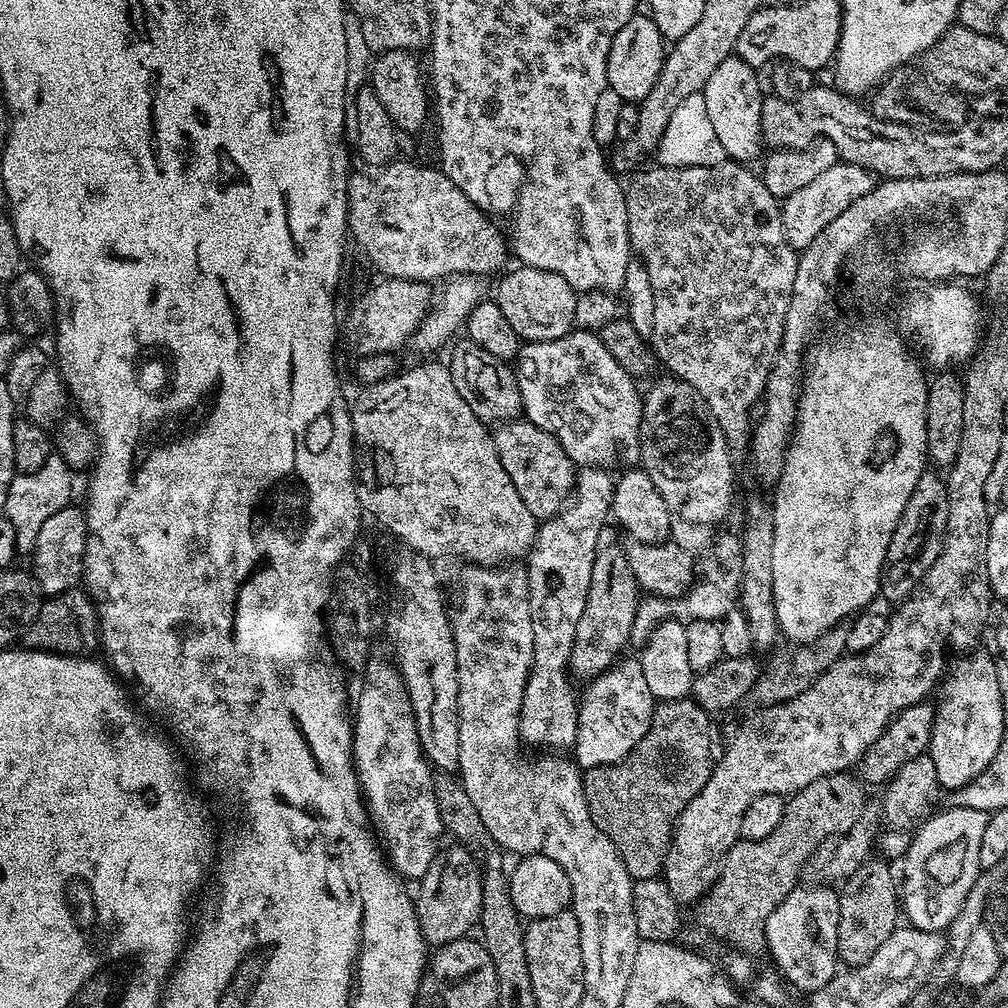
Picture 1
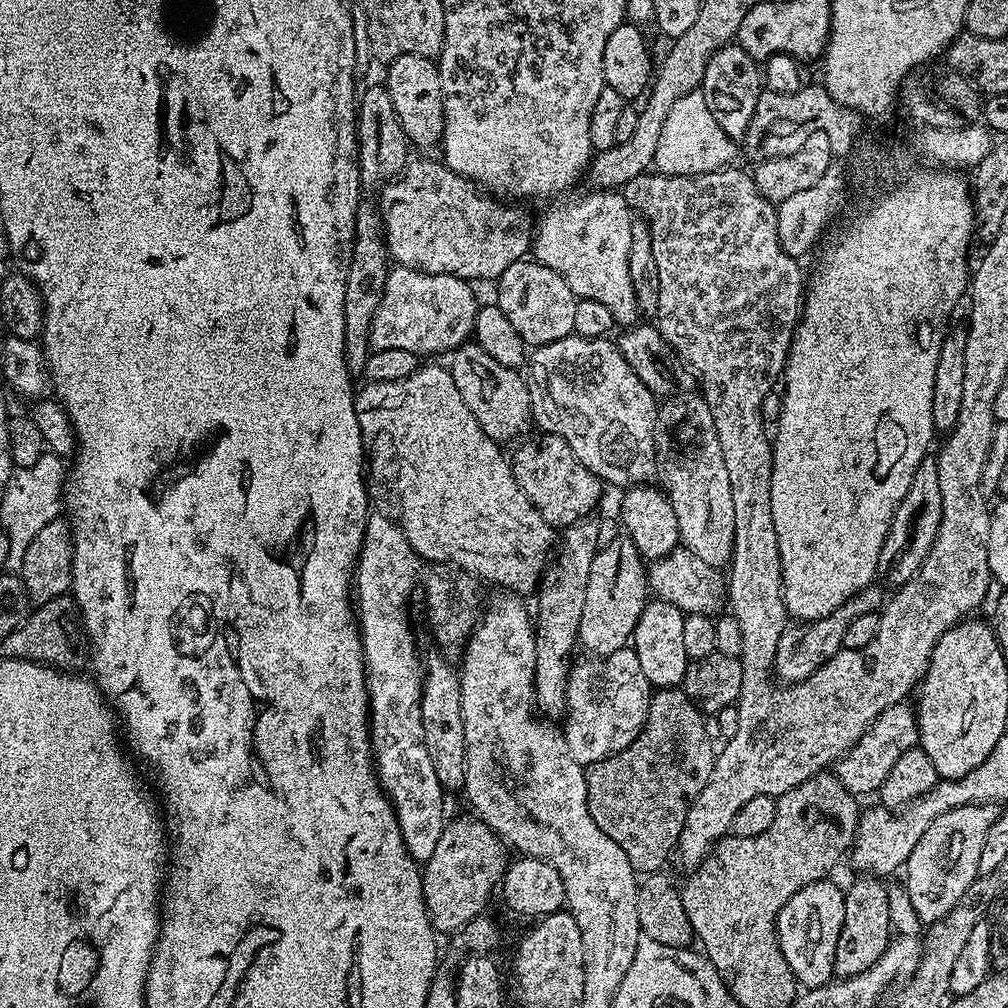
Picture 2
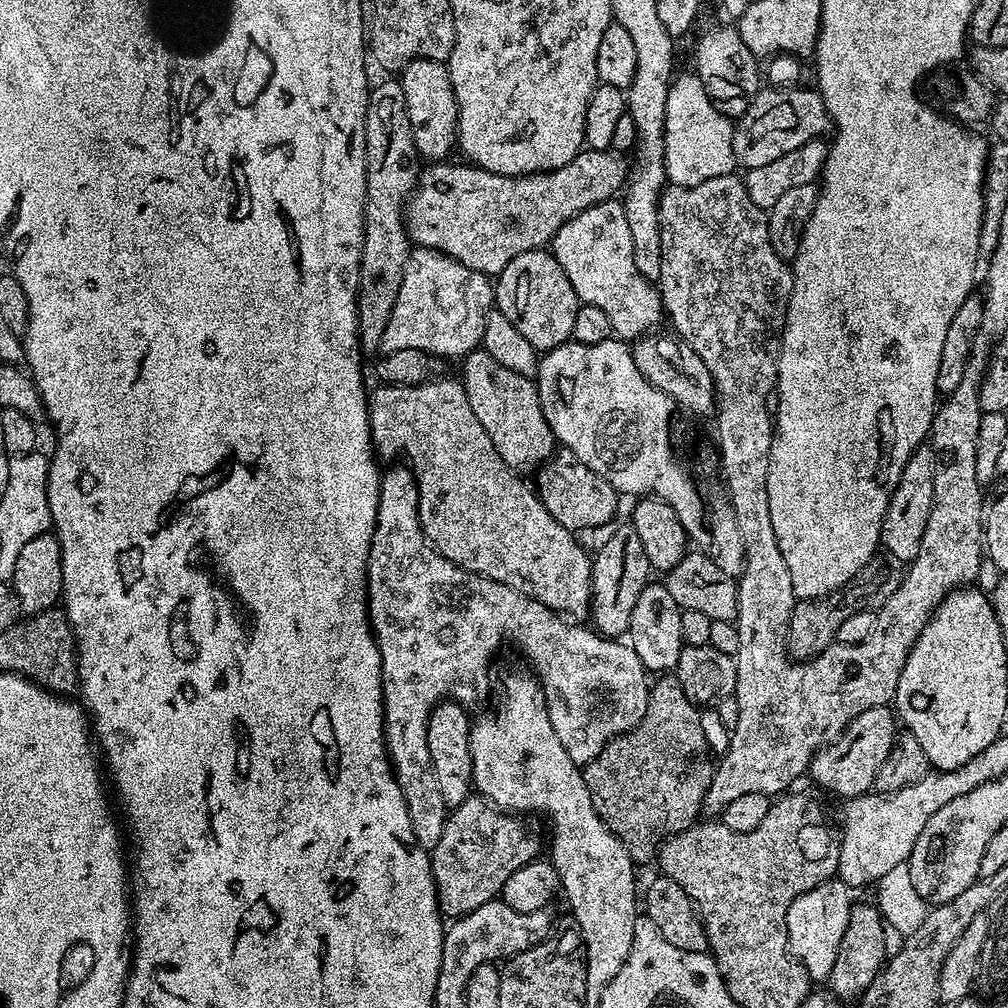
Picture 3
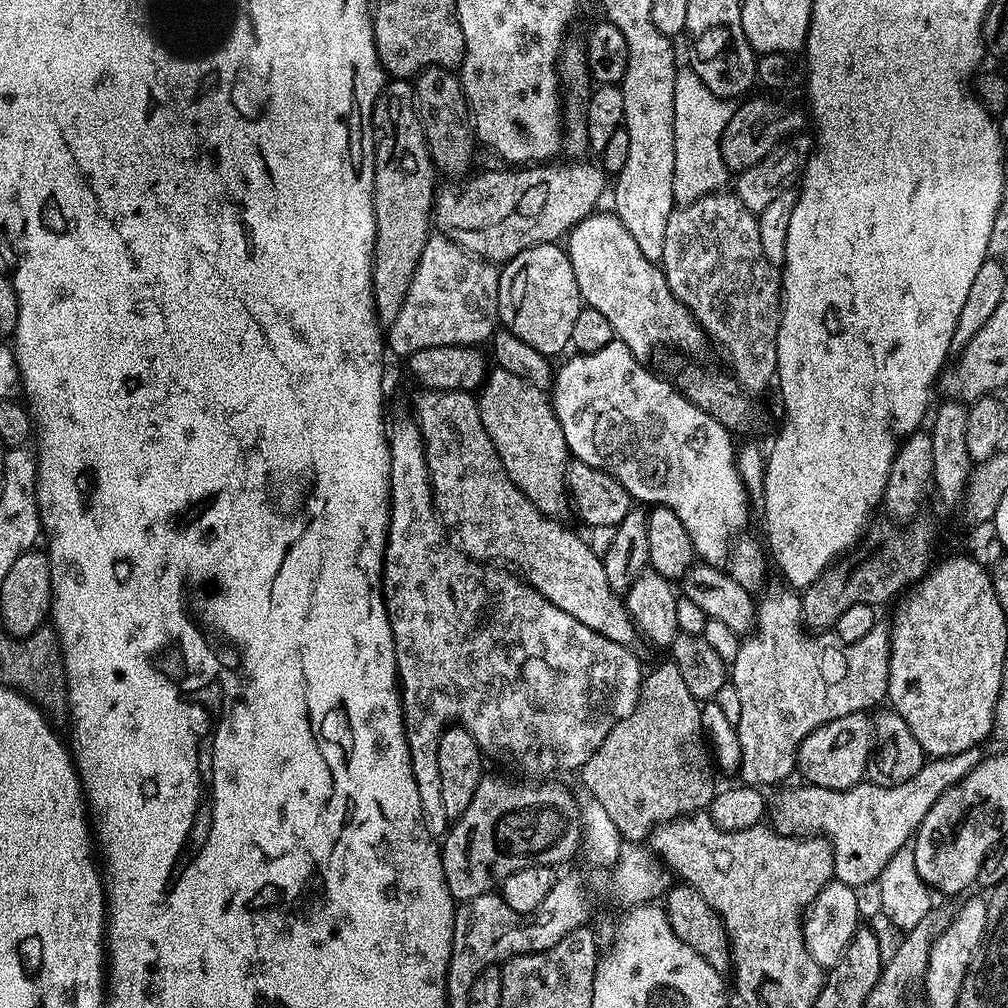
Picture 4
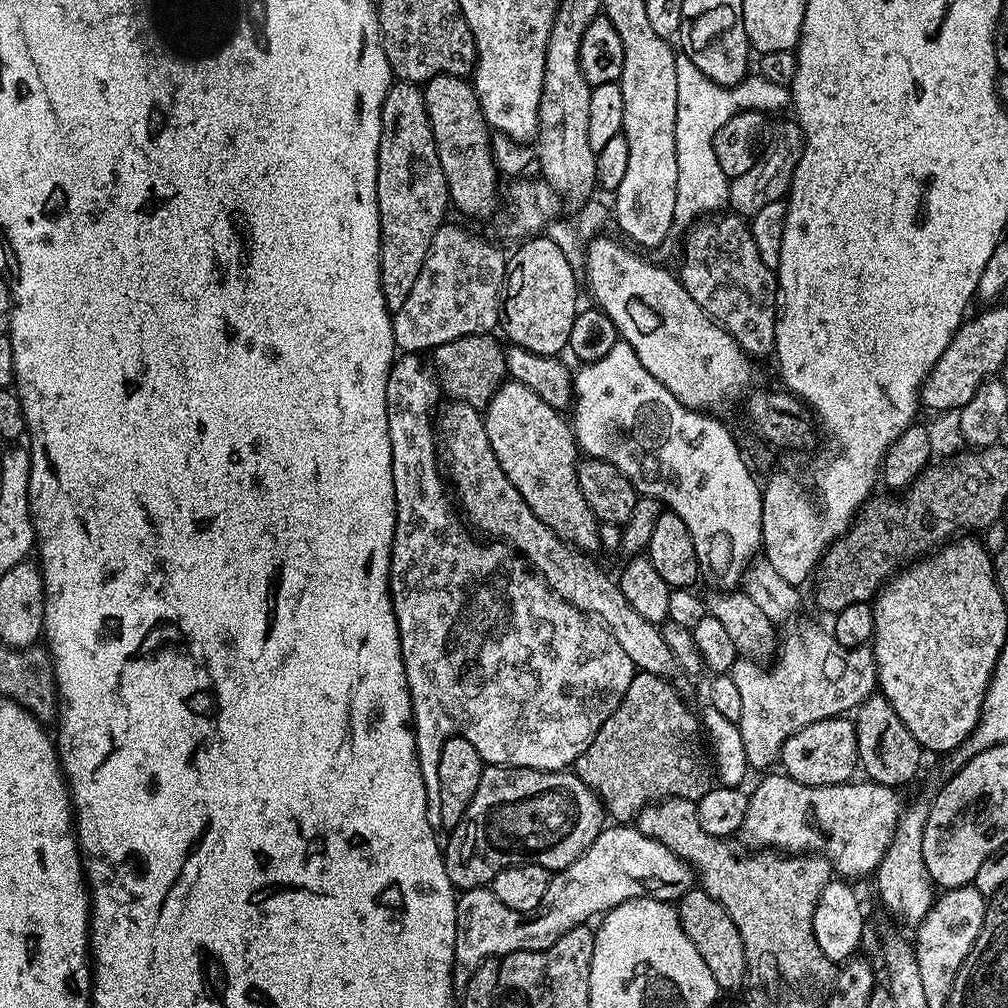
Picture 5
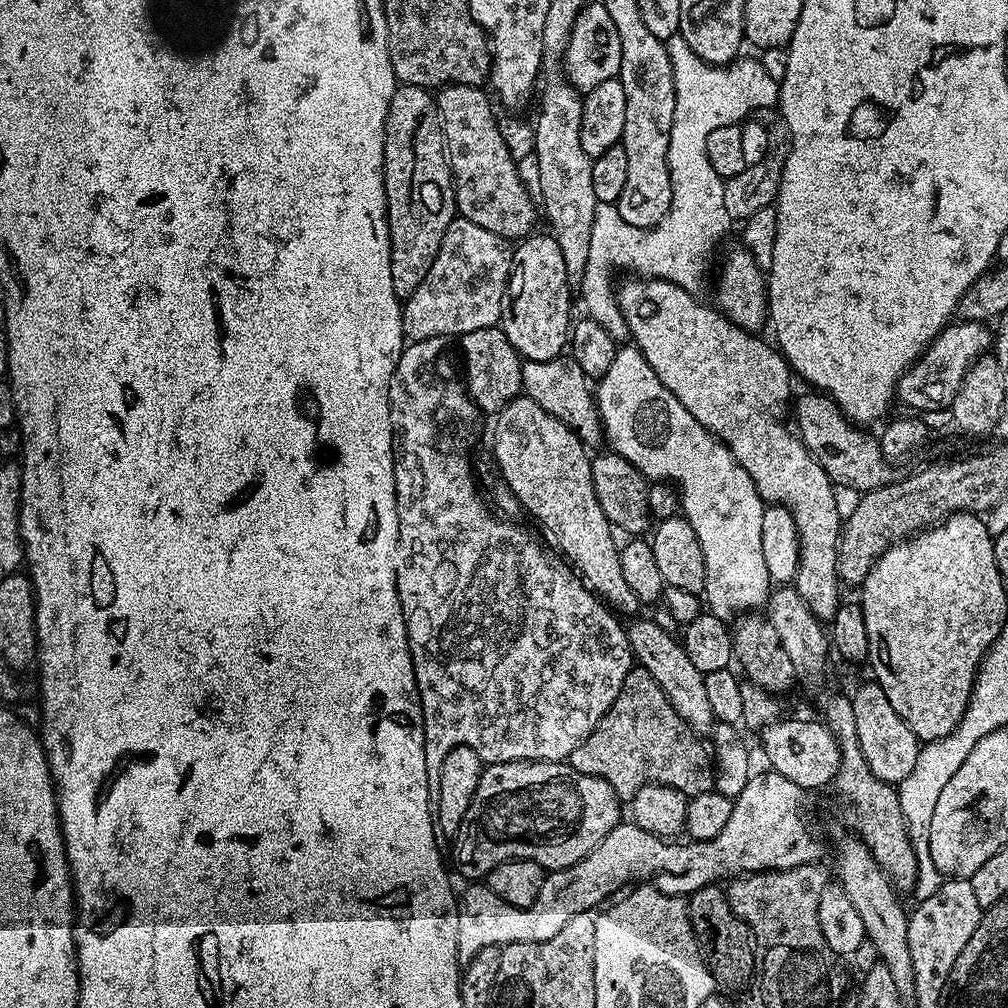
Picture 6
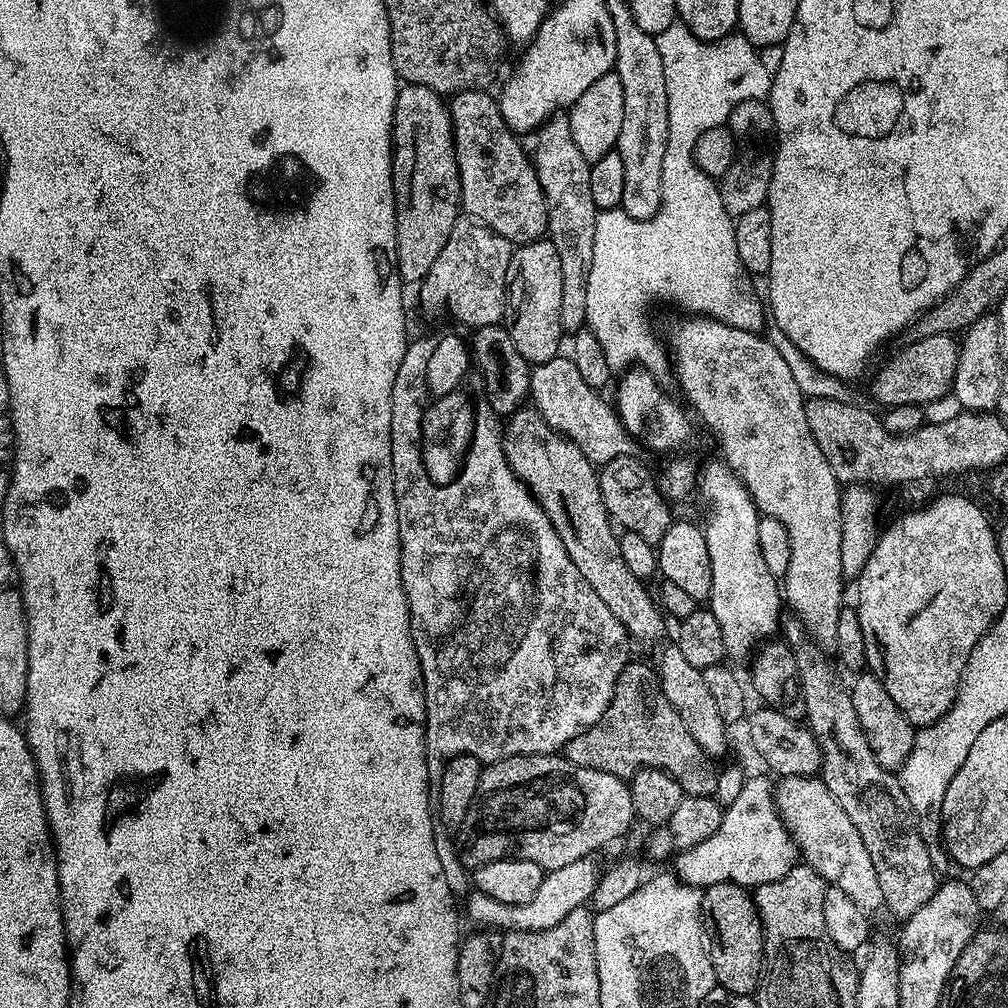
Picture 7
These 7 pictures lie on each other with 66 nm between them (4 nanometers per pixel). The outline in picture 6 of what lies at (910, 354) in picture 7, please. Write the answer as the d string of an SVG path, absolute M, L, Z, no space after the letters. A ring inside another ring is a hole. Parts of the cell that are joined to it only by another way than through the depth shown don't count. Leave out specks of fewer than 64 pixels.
M960 320L949 323L947 328L933 338L928 349L914 363L909 364L896 384L896 400L904 403L905 409L919 414L926 410L951 409L954 398L966 378L969 366L993 347L994 332L987 323L978 320Z

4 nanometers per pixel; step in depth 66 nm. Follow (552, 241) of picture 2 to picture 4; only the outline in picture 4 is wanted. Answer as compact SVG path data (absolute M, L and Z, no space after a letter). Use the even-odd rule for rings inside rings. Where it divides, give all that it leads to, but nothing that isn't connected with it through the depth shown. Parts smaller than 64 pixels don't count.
M597 210L577 222L566 237L566 251L570 266L574 266L574 278L578 278L581 301L587 307L599 310L610 322L610 326L614 326L616 339L630 346L630 354L642 362L648 362L659 348L673 348L676 352L703 350L704 344L706 345L704 331L693 320L688 307L674 298L664 277L663 267L658 266L655 260L648 260L646 254L638 250L638 242L634 242L630 230L626 230L626 226L622 226L622 222L611 211Z

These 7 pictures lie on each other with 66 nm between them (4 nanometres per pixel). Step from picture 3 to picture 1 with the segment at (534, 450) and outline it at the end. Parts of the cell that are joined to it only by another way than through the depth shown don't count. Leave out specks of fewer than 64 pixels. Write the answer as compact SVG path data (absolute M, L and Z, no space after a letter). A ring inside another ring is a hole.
M462 338L452 350L448 365L451 378L458 394L462 395L470 410L474 411L480 421L487 424L508 423L517 419L523 408L521 406L521 390L513 367L494 355L482 350L473 340Z

